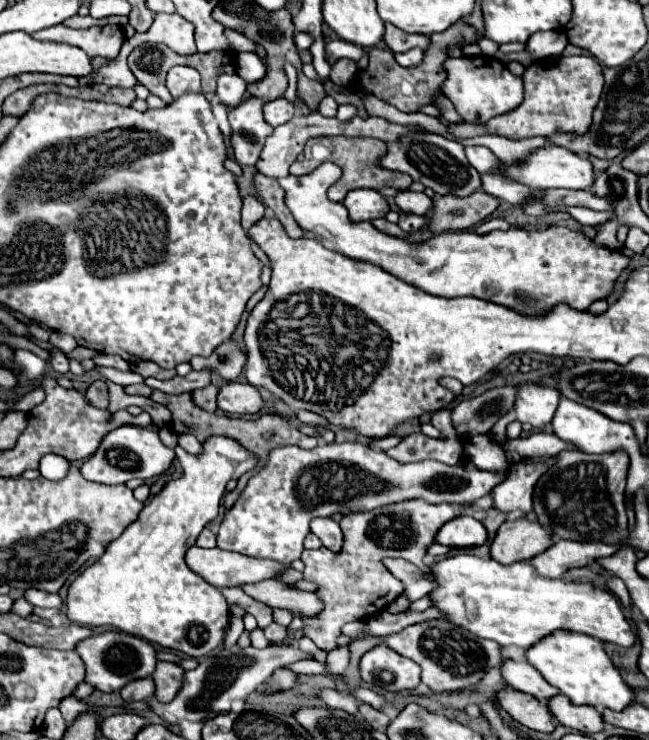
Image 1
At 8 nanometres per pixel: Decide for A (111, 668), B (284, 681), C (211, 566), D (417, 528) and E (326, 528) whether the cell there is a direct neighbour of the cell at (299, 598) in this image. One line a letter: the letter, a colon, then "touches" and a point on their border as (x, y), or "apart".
A: apart
B: apart
C: touches (256, 582)
D: touches (321, 604)
E: apart

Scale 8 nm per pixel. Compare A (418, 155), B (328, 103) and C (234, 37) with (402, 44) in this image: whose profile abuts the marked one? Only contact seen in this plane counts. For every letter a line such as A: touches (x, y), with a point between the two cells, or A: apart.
A: apart
B: apart
C: apart

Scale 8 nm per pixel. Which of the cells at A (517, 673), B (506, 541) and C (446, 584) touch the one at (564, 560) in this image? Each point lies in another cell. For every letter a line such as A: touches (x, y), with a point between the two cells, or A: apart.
A: apart
B: touches (541, 552)
C: touches (541, 575)

